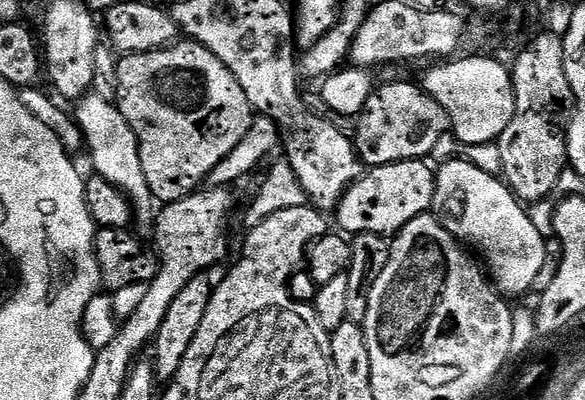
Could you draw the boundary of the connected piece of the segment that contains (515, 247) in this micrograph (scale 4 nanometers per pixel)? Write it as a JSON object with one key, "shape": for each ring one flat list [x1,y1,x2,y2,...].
{"shape":[[464,158,448,159,443,162,443,165,438,165,435,174,435,193,431,206,434,216,439,220,439,225,450,236,455,237,464,245,470,246,472,244,487,259,488,265,486,264,486,267,489,269,490,279,504,297,522,298,538,285,535,283,538,282,543,267,549,261,544,233,539,233,538,226,527,217,528,209,515,199,511,189,503,183,498,175,486,173,485,170,479,169,471,164,470,160]]}

